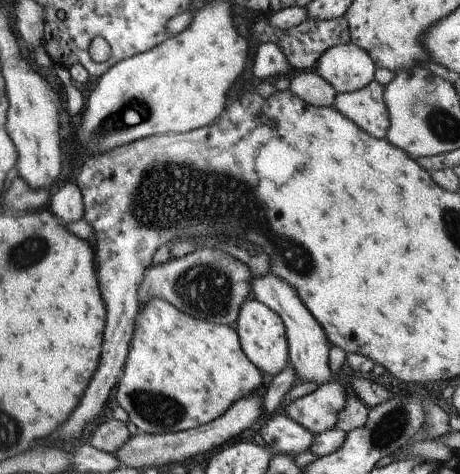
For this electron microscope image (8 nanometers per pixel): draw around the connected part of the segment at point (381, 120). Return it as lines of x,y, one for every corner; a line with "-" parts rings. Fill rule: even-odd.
373,79
359,90
337,93
332,106
370,137
383,139
389,126
383,93
384,86

